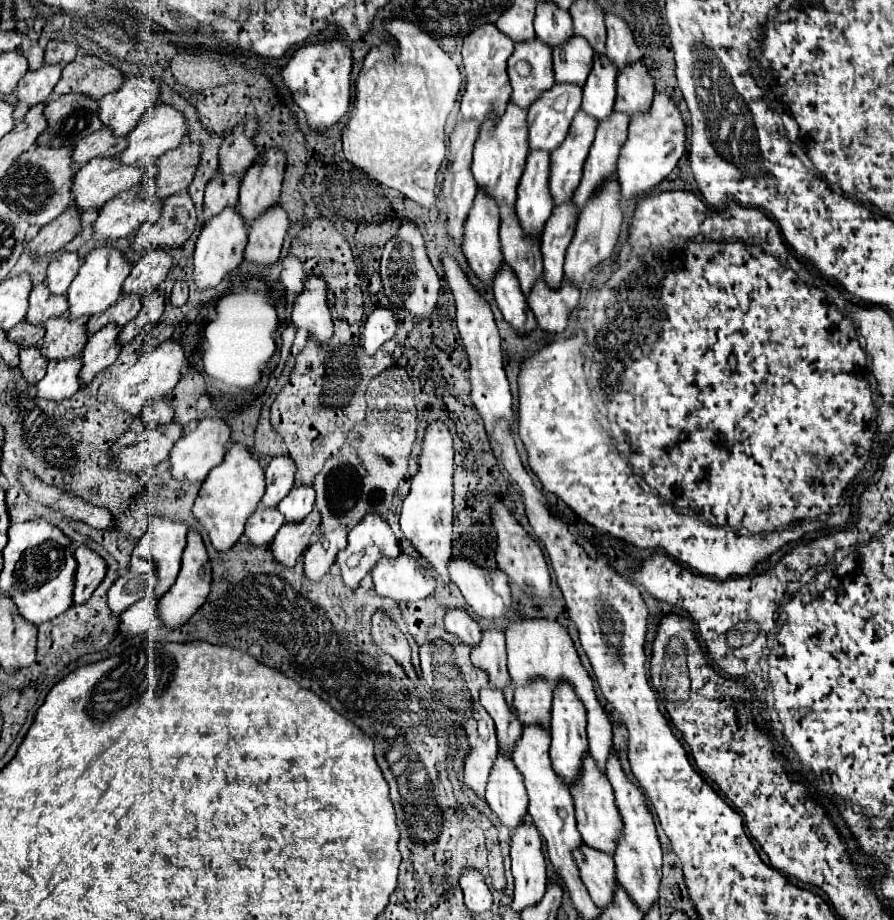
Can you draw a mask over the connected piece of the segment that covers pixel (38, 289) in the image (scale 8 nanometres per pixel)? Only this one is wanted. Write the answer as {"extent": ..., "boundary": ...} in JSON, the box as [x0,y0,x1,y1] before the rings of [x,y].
{"extent":[27,282,67,324],"boundary":[[[41,282],[31,290],[29,296],[29,310],[27,310],[27,322],[31,324],[43,324],[51,316],[61,316],[67,312],[67,296],[57,296],[47,290],[47,284]]]}

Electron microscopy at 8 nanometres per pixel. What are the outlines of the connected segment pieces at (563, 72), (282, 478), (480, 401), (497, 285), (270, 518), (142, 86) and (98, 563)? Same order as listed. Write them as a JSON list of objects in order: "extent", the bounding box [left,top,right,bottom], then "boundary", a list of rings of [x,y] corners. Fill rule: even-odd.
[{"extent":[553,36,593,86],"boundary":[[[571,36],[567,40],[567,46],[559,46],[559,50],[553,50],[553,62],[557,82],[583,86],[591,72],[593,50],[585,38]]]},{"extent":[261,456,295,508],"boundary":[[[275,456],[271,458],[265,476],[267,476],[267,490],[261,500],[261,508],[277,506],[293,488],[295,484],[295,462],[289,456]]]},{"extent":[439,252,513,432],"boundary":[[[443,252],[439,256],[443,272],[445,272],[445,280],[453,292],[455,298],[455,306],[457,306],[457,328],[461,334],[461,340],[465,344],[465,350],[469,354],[469,362],[471,362],[471,400],[475,404],[475,408],[479,410],[487,432],[491,432],[495,428],[495,422],[499,418],[505,418],[509,422],[513,422],[513,410],[511,410],[511,392],[509,392],[509,382],[503,370],[503,360],[501,360],[501,348],[499,348],[499,334],[497,334],[497,326],[495,326],[495,318],[491,312],[491,306],[487,304],[485,298],[479,296],[479,292],[471,286],[467,274],[461,270],[459,262]]]},{"extent":[493,264,537,334],"boundary":[[[507,264],[499,266],[499,278],[493,282],[493,292],[499,310],[503,312],[503,318],[519,330],[519,334],[533,330],[537,326],[535,316],[531,314],[531,308],[527,306],[527,298],[523,298],[523,292],[519,290],[519,280],[511,270],[507,270]]]},{"extent":[245,510,283,546],"boundary":[[[255,510],[245,524],[245,540],[255,546],[271,544],[277,530],[283,526],[283,514],[279,510]]]},{"extent":[99,76,161,136],"boundary":[[[147,76],[125,78],[119,90],[105,94],[101,98],[99,118],[103,126],[111,128],[117,136],[127,136],[151,106],[157,106],[161,98],[161,88]]]},{"extent":[73,544,107,604],"boundary":[[[81,544],[75,550],[75,558],[77,558],[77,574],[75,574],[73,602],[83,604],[93,594],[93,590],[101,584],[107,572],[107,564],[95,550],[91,550],[85,544]]]}]

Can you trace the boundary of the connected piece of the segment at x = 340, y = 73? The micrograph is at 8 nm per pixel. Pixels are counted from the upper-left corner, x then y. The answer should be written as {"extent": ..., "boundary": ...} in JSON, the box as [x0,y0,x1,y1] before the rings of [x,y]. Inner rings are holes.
{"extent":[283,34,351,130],"boundary":[[[339,34],[319,44],[305,44],[295,50],[287,66],[283,68],[285,86],[293,92],[293,100],[307,114],[307,124],[319,130],[327,130],[337,124],[349,108],[349,74],[351,74],[351,48]]]}

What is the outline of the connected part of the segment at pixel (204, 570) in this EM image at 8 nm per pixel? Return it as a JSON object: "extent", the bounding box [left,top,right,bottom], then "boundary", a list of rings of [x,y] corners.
{"extent":[159,530,211,628],"boundary":[[[189,530],[187,532],[187,546],[183,550],[181,572],[179,572],[175,584],[159,600],[159,616],[163,620],[163,626],[177,628],[183,622],[187,622],[187,618],[191,618],[191,614],[195,614],[195,610],[203,606],[209,590],[211,590],[211,562],[209,562],[209,556],[207,556],[207,550],[205,550],[205,544],[203,544],[203,538],[199,536],[199,532]]]}

